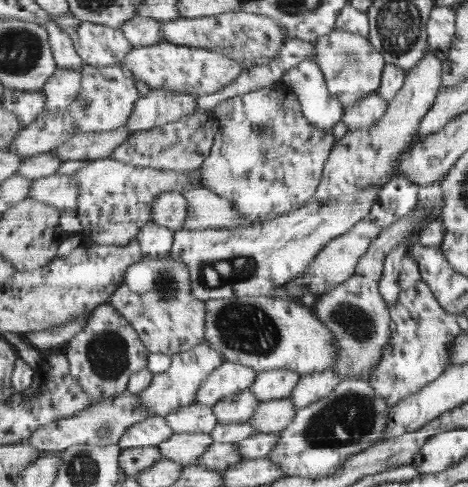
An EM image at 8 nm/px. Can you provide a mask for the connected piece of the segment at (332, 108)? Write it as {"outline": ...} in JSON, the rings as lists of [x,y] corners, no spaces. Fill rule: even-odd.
{"outline":[[[312,59],[303,61],[299,66],[290,70],[288,75],[284,75],[282,85],[290,87],[299,96],[303,106],[303,113],[314,126],[329,131],[343,120],[345,106],[340,102],[339,98],[336,98],[330,92],[322,68],[316,62],[312,62]]]}

